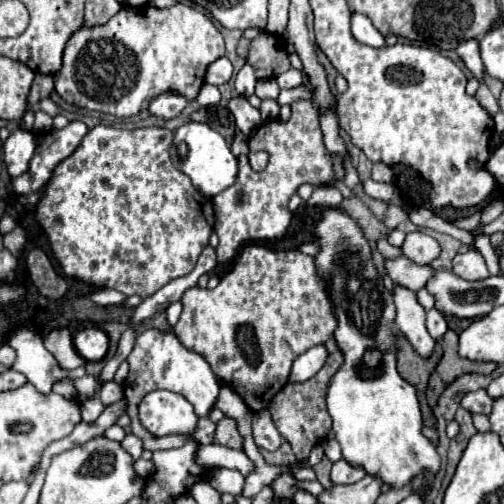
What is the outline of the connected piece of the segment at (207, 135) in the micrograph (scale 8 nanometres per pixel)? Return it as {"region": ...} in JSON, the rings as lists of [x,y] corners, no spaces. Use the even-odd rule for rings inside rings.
{"region":[[[189,121],[185,125],[181,125],[177,131],[175,131],[175,139],[173,139],[173,145],[171,145],[171,161],[173,165],[183,171],[191,183],[205,195],[205,197],[215,197],[219,195],[221,191],[225,191],[227,187],[231,187],[237,179],[237,157],[231,153],[229,149],[229,143],[223,139],[221,133],[217,133],[215,129],[211,129],[209,125],[205,123],[195,123],[195,121]],[[185,143],[187,147],[187,155],[181,157],[177,153],[177,147]]]}

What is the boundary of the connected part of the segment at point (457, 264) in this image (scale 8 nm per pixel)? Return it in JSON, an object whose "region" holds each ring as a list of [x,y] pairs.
{"region":[[[469,249],[465,253],[457,253],[453,257],[453,273],[467,279],[467,281],[481,281],[483,277],[489,277],[485,259],[475,249]]]}

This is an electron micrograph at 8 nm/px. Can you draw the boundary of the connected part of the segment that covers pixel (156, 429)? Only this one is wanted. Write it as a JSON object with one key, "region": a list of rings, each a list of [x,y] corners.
{"region":[[[157,389],[143,397],[139,405],[139,419],[153,435],[191,433],[199,417],[193,406],[179,393]]]}

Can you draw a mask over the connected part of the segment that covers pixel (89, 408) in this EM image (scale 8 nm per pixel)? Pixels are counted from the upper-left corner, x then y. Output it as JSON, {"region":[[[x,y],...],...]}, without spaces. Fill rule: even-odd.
{"region":[[[97,397],[87,399],[87,401],[81,405],[83,421],[95,421],[95,417],[99,417],[101,411],[103,411],[103,403],[101,403]]]}

